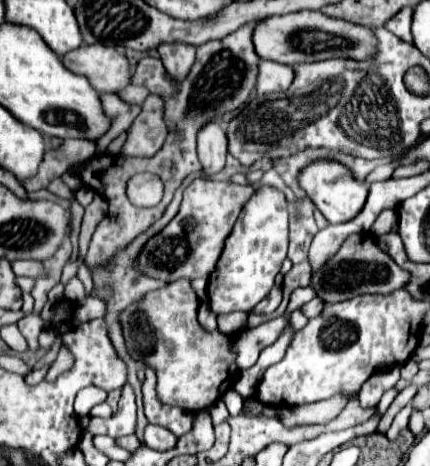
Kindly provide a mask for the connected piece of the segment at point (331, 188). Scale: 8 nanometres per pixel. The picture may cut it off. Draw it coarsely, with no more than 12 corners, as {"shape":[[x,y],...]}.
{"shape":[[318,159],[298,185],[330,223],[362,211],[366,183],[346,165]]}

